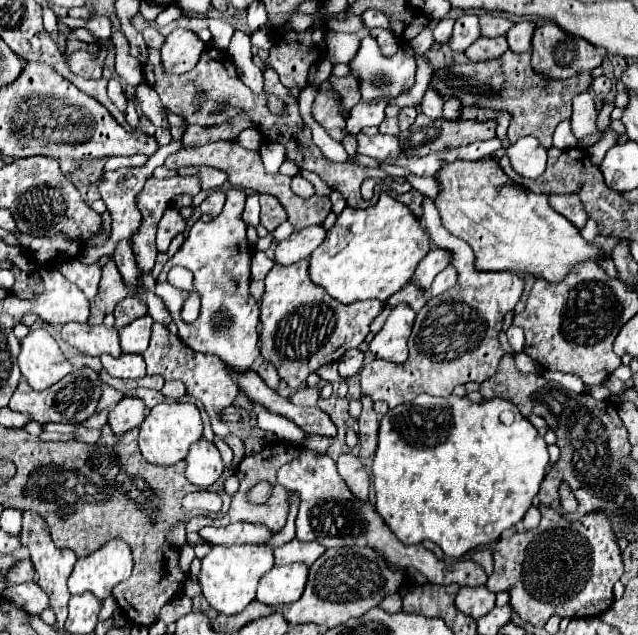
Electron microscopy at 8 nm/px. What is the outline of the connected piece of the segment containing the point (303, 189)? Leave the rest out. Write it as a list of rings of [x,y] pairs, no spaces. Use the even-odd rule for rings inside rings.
[[[293,176],[293,178],[291,178],[291,188],[293,188],[293,192],[295,192],[297,196],[301,196],[301,198],[309,198],[309,196],[315,194],[313,184],[307,182],[307,180],[301,178],[301,176]]]

